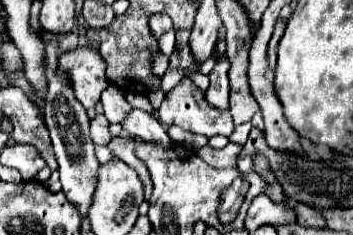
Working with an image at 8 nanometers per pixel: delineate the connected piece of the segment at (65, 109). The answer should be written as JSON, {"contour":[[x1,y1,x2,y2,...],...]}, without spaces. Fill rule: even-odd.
{"contour":[[49,42,45,44,45,50,47,50,47,80,49,80,49,92,47,92,47,100,43,108,45,124,51,132,55,158,59,162,63,192,67,200,75,204,75,208,79,210,79,216,87,218,95,184,97,184,97,170,99,170,99,160,95,158,95,144,89,138,89,118,87,118,85,108,75,100,63,76,57,76,57,44]]}

